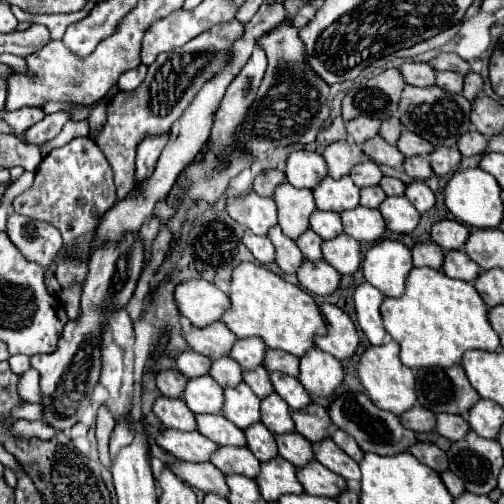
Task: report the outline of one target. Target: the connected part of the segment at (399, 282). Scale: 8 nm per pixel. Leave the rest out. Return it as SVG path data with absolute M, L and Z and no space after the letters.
M380 240L370 246L362 260L366 282L376 286L384 296L402 294L406 274L412 270L412 254L398 240Z

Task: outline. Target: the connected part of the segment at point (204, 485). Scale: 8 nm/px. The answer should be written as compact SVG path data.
M174 462L170 464L170 470L186 484L190 484L192 488L198 488L206 494L218 494L218 496L226 496L226 480L224 474L220 470L216 470L216 466L212 466L210 462Z

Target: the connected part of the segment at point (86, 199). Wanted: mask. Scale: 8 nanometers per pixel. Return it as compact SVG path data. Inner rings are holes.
M76 138L66 146L52 150L40 162L34 184L12 202L18 214L48 222L58 230L68 232L62 234L66 254L62 254L60 262L56 264L56 280L62 288L70 288L72 284L84 284L84 278L88 274L86 254L94 242L94 230L98 228L100 218L118 202L112 178L112 168L106 162L106 156L94 144L94 140Z

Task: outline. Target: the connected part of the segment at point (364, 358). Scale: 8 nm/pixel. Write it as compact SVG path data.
M394 340L380 344L380 346L368 346L358 362L358 378L362 386L366 388L370 400L382 408L390 410L396 416L410 410L416 404L416 390L414 390L414 374L408 366L404 366L398 358L398 344Z

